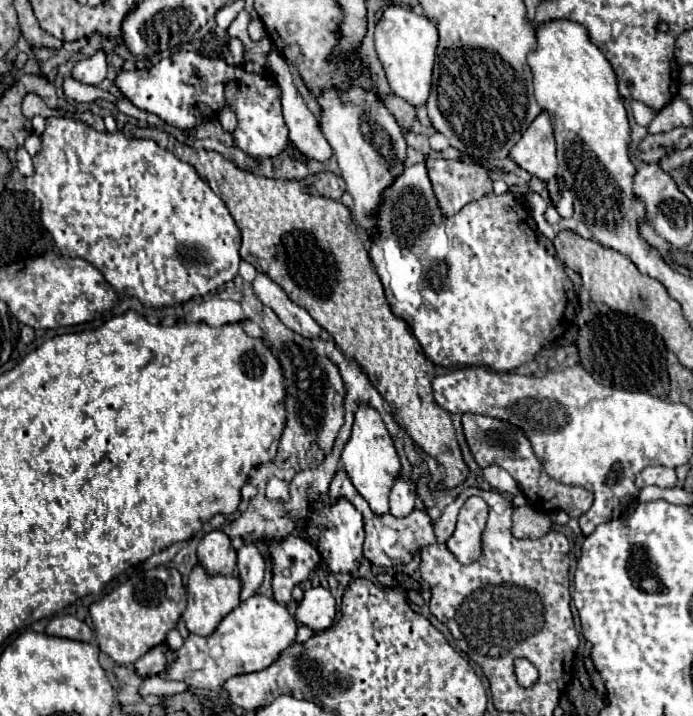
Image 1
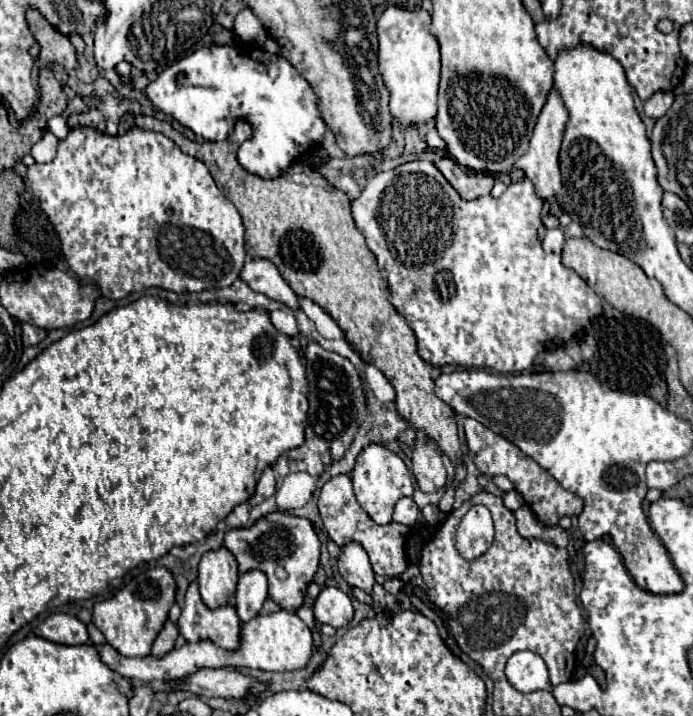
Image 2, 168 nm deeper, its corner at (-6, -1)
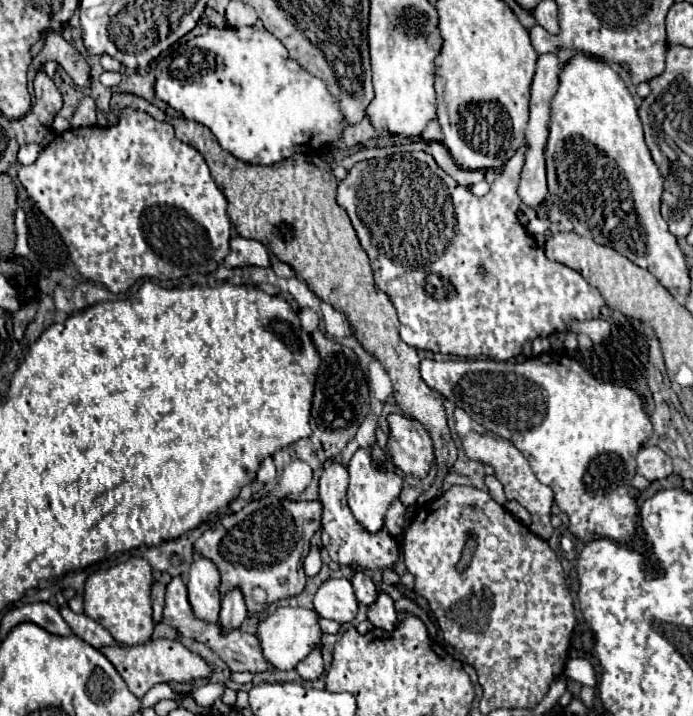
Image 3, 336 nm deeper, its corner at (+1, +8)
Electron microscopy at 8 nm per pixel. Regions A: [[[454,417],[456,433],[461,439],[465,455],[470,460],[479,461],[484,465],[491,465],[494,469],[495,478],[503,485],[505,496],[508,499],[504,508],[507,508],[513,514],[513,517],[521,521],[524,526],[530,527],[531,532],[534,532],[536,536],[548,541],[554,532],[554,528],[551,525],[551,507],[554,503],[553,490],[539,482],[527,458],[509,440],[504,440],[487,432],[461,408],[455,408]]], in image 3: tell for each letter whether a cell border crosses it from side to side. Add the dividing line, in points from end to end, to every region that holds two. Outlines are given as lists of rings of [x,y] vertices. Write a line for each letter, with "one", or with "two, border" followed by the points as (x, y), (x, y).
A: two, border (508, 500), (515, 499), (528, 511), (531, 517), (530, 527)

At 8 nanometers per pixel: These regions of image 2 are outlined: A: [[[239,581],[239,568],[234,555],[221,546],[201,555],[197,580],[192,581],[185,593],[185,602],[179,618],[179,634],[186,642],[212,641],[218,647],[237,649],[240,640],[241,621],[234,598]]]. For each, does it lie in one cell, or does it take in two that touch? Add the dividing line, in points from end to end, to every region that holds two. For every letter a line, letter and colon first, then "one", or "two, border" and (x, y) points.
A: two, border (197, 580), (201, 599), (208, 606), (214, 608), (229, 601), (231, 602)

